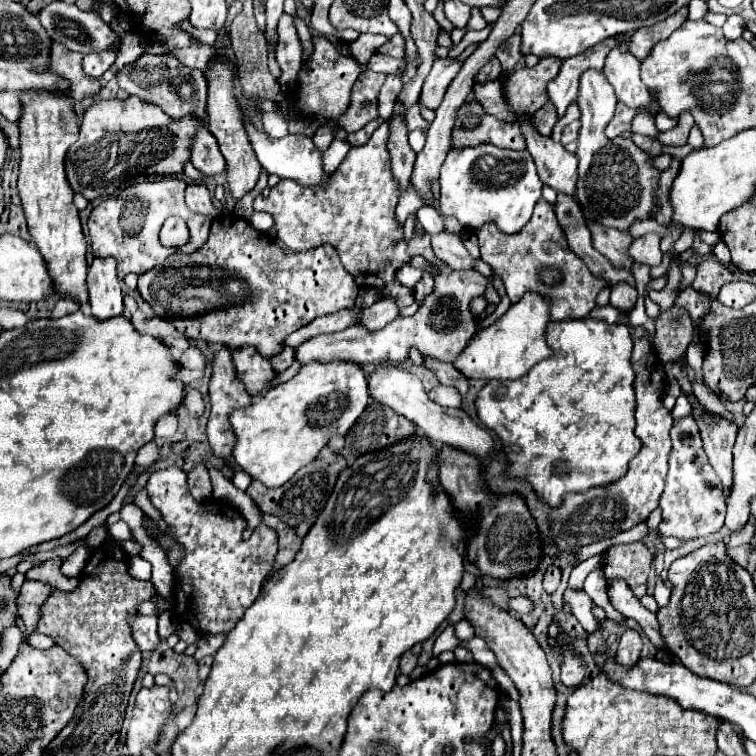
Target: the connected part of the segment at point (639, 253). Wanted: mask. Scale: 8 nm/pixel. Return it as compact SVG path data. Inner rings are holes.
M650 232L642 238L634 240L632 246L628 246L628 254L634 258L634 262L658 266L662 262L662 250L660 250L660 236Z

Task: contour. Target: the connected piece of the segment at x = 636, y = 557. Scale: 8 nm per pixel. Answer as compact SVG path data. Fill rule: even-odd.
M616 544L606 550L604 560L604 578L606 582L624 580L636 598L646 594L646 580L652 566L654 554L642 544Z

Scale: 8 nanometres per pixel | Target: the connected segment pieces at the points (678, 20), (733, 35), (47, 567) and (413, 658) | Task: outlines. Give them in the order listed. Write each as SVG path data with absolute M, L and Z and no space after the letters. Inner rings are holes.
M682 8L682 10L678 10L678 14L672 14L670 18L656 22L650 28L634 30L630 42L626 44L628 52L632 56L636 56L640 62L644 62L650 56L650 50L654 48L654 44L658 44L660 40L666 40L676 28L680 28L684 24L686 18L688 18L688 8Z
M734 14L734 16L730 16L730 18L726 20L726 24L722 26L722 30L724 30L724 38L726 38L726 40L736 40L736 38L740 38L742 32L744 32L744 22L742 22L742 18L738 18L738 16Z
M58 558L48 560L48 562L44 562L42 566L36 566L34 570L30 570L26 576L28 576L28 578L34 578L34 580L50 582L50 584L52 584L54 588L58 588L58 590L72 592L80 582L78 582L78 578L66 578L66 576L62 576L60 564L62 564L62 560L58 560Z
M418 643L414 648L410 648L406 654L402 654L400 658L400 672L402 674L410 674L418 664L418 656L422 651L422 643Z

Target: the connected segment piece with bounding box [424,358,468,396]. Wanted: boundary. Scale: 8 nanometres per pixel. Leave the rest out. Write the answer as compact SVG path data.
M424 358L424 368L428 368L430 372L434 372L434 376L438 378L440 384L458 388L458 392L462 396L468 392L468 380L458 370L454 370L452 364L440 362L440 360L434 360L434 358Z

